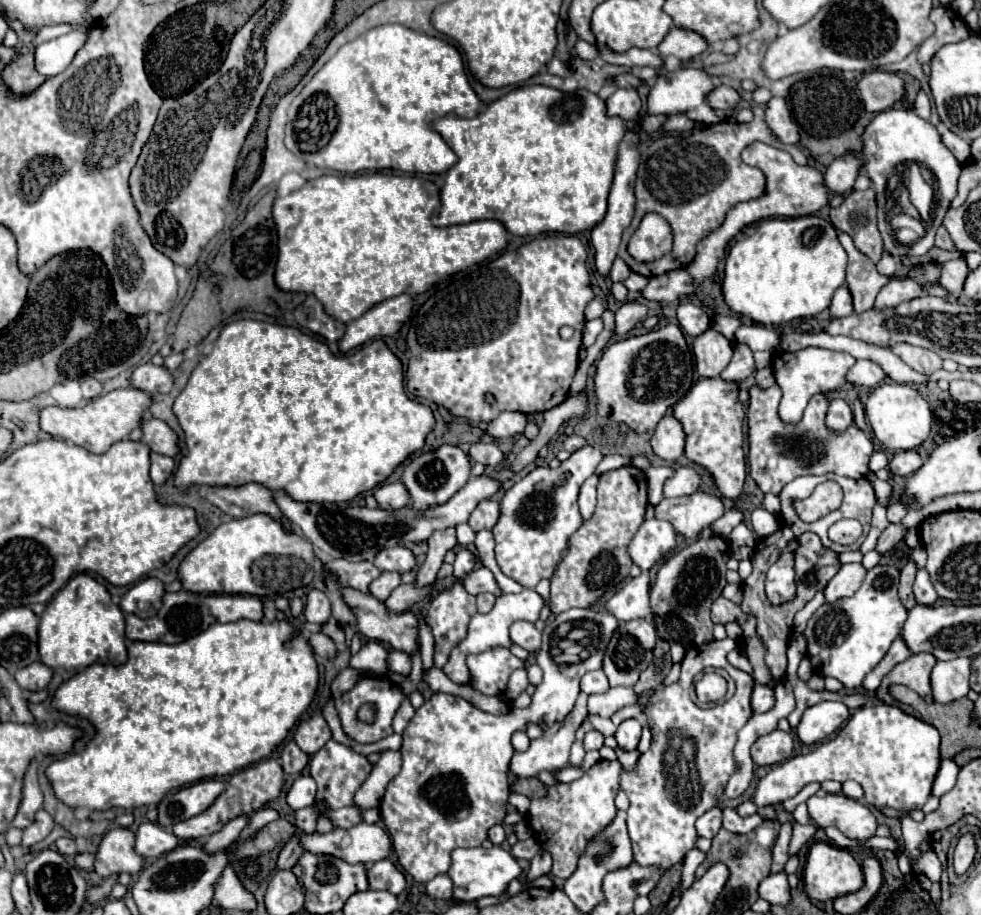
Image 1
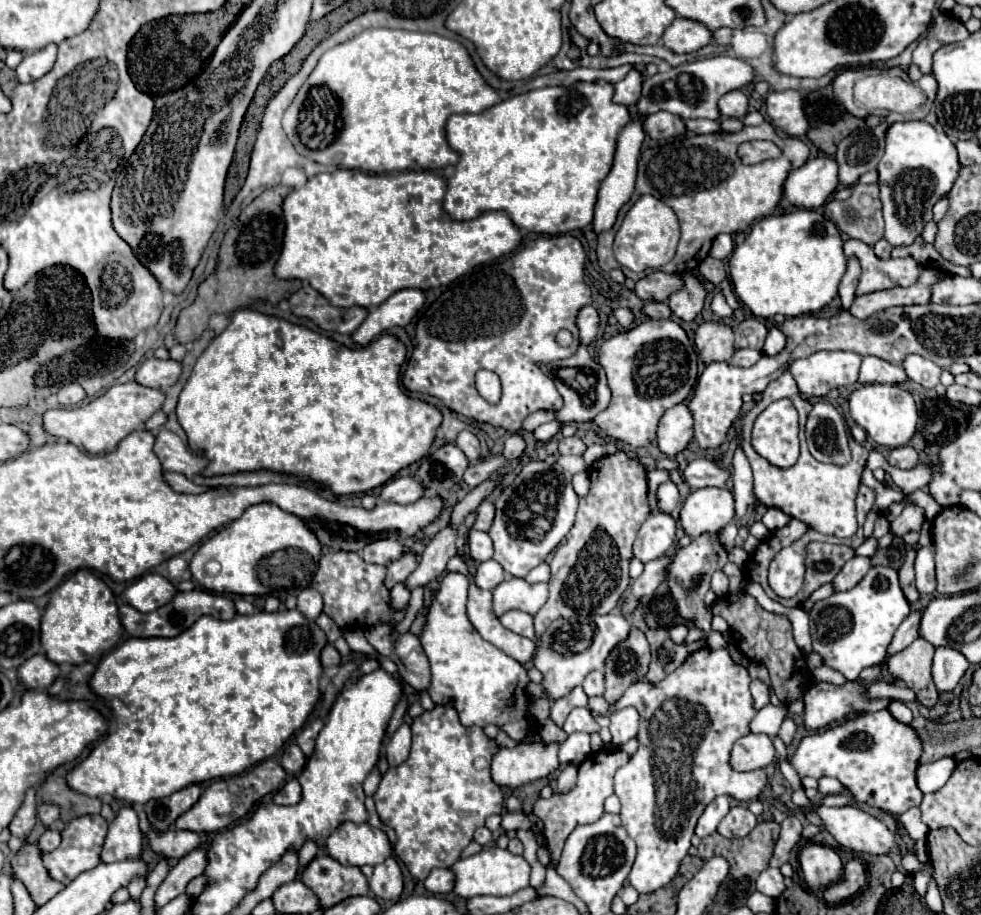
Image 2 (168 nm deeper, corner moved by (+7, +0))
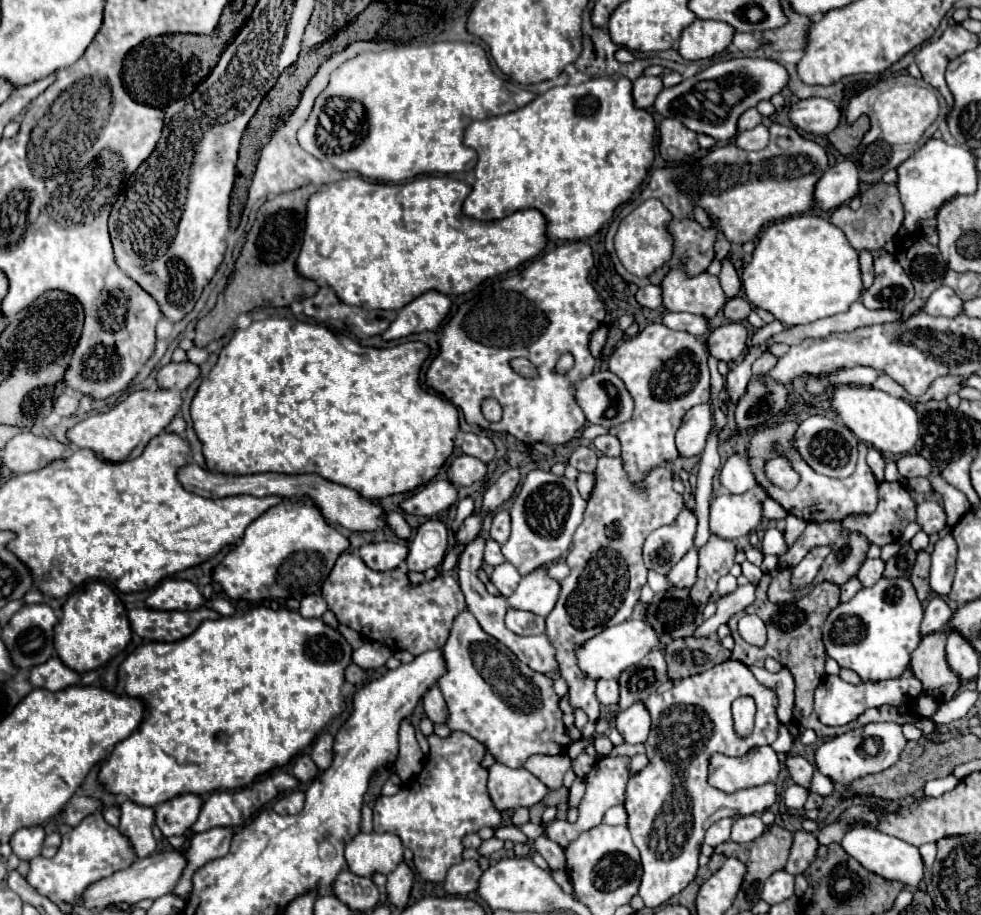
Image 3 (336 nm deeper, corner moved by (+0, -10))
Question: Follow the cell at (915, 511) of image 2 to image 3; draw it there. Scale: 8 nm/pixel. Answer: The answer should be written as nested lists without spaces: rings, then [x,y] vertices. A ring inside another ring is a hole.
[[[926,500],[918,504],[918,520],[916,520],[926,534],[934,534],[946,528],[946,512],[938,502]]]

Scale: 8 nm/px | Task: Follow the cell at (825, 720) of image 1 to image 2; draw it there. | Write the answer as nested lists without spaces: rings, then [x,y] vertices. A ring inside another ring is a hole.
[[[815,682],[805,692],[803,726],[807,730],[819,730],[831,722],[845,720],[851,712],[877,712],[889,706],[889,700],[863,700],[861,682],[845,682],[843,686]]]

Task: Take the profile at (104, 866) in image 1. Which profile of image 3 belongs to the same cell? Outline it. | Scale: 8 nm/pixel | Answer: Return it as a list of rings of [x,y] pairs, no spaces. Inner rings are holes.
[[[126,800],[122,802],[120,810],[122,810],[122,818],[118,826],[120,832],[132,840],[132,846],[140,858],[150,856],[156,850],[156,840],[152,836],[154,808],[140,806],[132,800]]]

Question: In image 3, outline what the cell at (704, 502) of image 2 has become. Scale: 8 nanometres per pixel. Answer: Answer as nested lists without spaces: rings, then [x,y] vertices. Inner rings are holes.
[[[762,486],[744,494],[718,494],[710,504],[710,532],[730,540],[750,534],[762,522],[762,502],[766,498]]]

